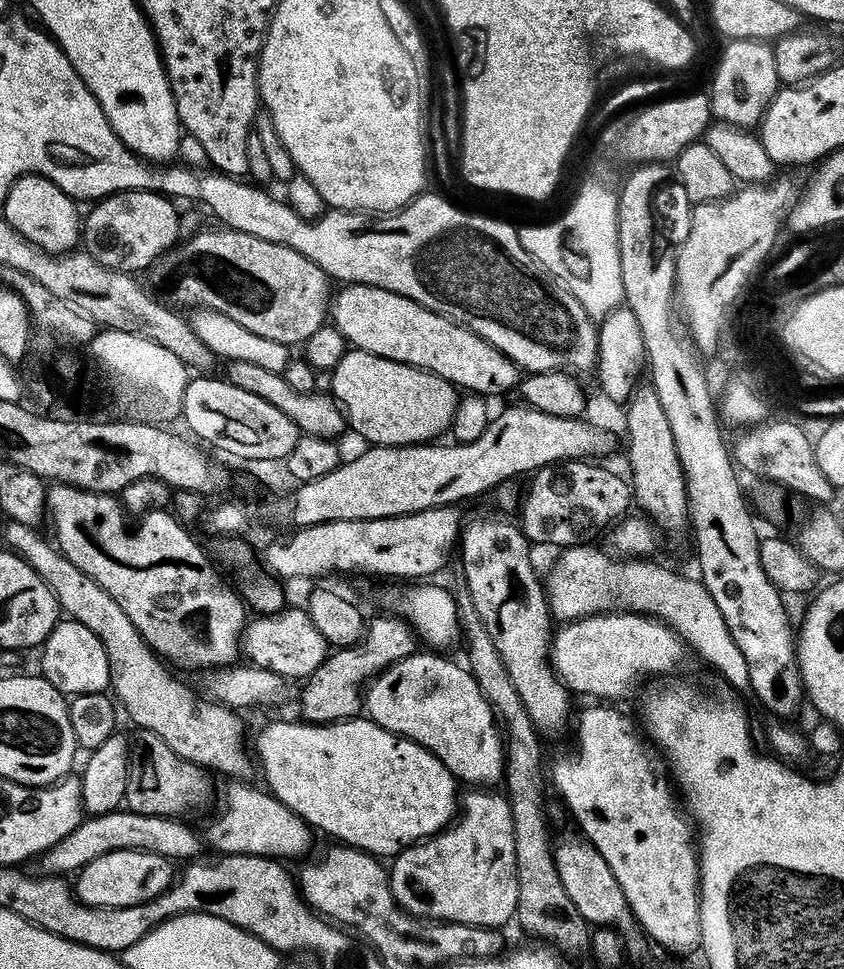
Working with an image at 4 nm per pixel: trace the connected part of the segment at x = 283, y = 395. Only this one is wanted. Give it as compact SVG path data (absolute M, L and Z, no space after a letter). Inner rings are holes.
M232 360L227 363L225 377L232 384L252 394L265 398L272 406L277 406L287 417L295 422L296 428L303 435L316 436L320 439L335 439L348 428L347 417L339 403L329 394L306 394L294 390L291 384L279 372L268 371L266 368L250 364L248 361Z

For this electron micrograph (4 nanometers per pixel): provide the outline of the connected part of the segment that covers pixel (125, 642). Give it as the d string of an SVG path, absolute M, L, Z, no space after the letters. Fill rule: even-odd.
M9 521L4 536L8 545L18 553L46 582L56 596L57 605L65 617L76 620L90 630L102 642L110 670L110 688L116 691L122 707L137 725L137 729L158 734L181 760L189 760L213 773L232 776L233 781L248 782L253 779L254 760L244 749L244 724L237 713L225 704L205 698L199 691L191 692L180 680L175 680L164 669L165 663L153 652L136 629L134 622L126 618L126 610L114 602L94 578L87 576L78 566L57 550L51 541L46 542L35 527L18 521ZM249 756L249 757L248 757ZM213 768L213 769L212 769Z

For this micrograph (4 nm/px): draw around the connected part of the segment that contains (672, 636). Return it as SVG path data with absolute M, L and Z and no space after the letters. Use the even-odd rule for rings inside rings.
M629 610L587 616L565 623L560 629L551 644L551 663L555 672L573 693L605 696L608 702L620 702L616 700L630 695L647 676L667 677L664 676L667 672L674 671L683 662L686 651L683 637L662 619ZM592 631L600 632L600 653L597 656Z

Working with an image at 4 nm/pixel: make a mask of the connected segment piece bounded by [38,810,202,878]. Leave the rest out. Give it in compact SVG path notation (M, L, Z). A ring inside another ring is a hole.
M131 810L88 816L81 819L80 825L66 834L66 838L54 842L54 846L41 853L38 860L40 870L47 875L64 878L69 875L67 872L79 873L94 858L123 848L137 848L140 852L158 854L173 862L191 862L201 855L202 840L196 837L196 832L190 825L183 824L182 821L183 819L171 816L147 816Z

